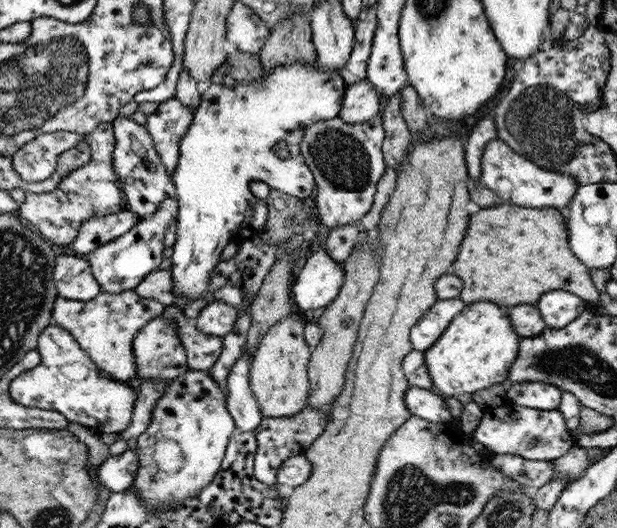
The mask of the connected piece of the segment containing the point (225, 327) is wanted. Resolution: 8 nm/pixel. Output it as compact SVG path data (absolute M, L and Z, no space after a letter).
M209 298L209 303L199 312L194 322L203 333L222 338L233 329L238 314L235 306Z

